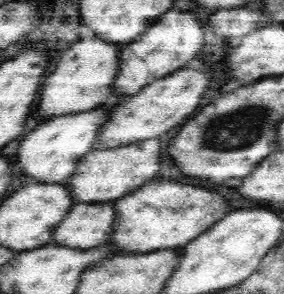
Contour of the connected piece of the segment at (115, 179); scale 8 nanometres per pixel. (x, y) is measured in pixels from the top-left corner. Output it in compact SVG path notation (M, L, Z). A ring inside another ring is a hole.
M160 138L136 141L116 148L98 147L87 152L70 176L68 187L75 202L115 201L152 180L160 170Z

